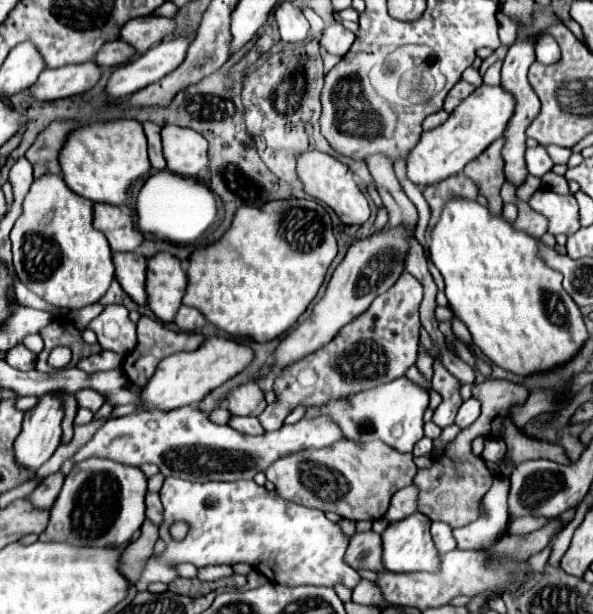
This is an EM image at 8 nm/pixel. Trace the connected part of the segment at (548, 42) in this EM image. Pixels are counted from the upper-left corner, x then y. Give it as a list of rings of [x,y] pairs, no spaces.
[[[541,33],[541,35],[537,37],[535,57],[537,57],[537,61],[543,63],[543,65],[553,65],[553,63],[559,61],[559,45],[555,43],[553,35]]]

